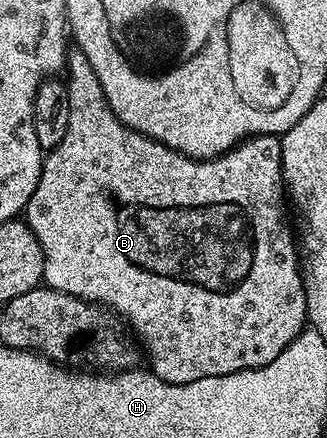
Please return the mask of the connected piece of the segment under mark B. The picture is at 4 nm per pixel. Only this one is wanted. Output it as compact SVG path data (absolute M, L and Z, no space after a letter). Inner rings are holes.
M78 50L69 51L66 83L70 94L70 122L66 125L62 142L58 142L58 146L54 146L54 150L44 156L38 186L34 186L34 194L26 209L26 223L44 251L43 283L59 292L87 300L90 304L99 304L117 317L125 316L129 324L127 327L136 331L134 336L146 357L146 364L148 360L147 367L152 375L167 384L198 382L198 378L225 376L274 362L274 358L278 358L278 354L282 354L282 350L294 342L298 333L304 331L308 319L302 265L298 259L298 240L293 225L291 228L284 217L286 185L280 136L249 136L214 160L195 160L192 156L183 156L181 152L159 144L157 140L133 128L127 128L106 102L102 82L98 82L98 74L94 74L94 66L90 66L86 54Z

